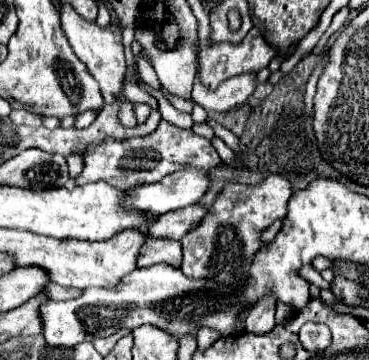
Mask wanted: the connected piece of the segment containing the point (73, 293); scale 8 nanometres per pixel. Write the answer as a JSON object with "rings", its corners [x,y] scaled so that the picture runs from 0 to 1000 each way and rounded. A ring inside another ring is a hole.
{"rings":[[[136,783],[125,794],[125,806],[114,806],[136,833],[190,833],[190,828],[211,828],[222,817],[222,806],[211,800],[168,800],[163,789]]]}

